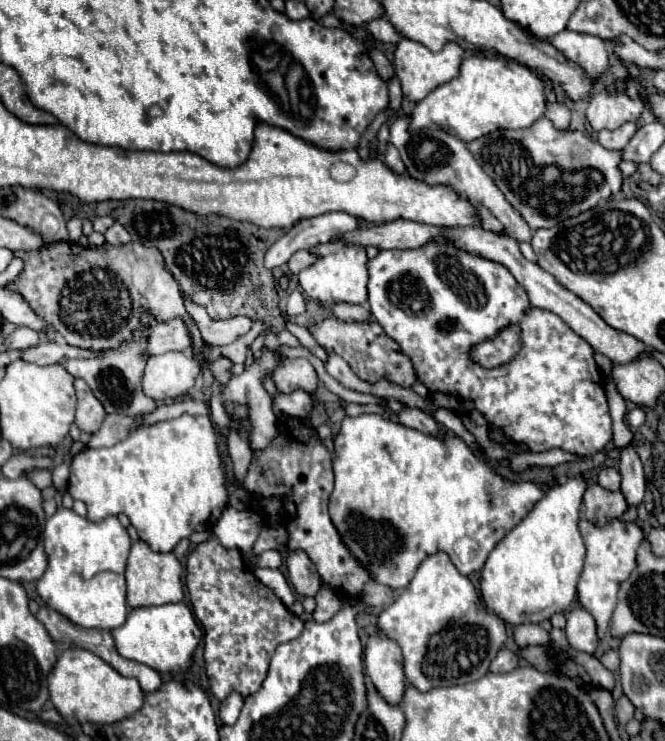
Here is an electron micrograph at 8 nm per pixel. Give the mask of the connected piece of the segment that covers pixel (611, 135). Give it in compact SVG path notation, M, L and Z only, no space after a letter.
M626 123L626 125L622 125L622 127L618 127L618 129L614 129L614 131L602 131L602 133L598 133L598 143L602 145L602 147L606 147L606 149L622 149L628 141L630 141L630 137L636 133L636 123Z

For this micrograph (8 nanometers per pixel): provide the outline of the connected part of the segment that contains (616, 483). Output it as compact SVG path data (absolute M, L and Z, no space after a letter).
M602 467L598 473L598 485L608 491L620 491L620 473L614 467Z

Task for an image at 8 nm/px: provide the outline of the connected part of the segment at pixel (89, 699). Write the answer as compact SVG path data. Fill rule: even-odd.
M70 647L62 653L50 673L48 689L60 715L66 719L76 719L78 723L118 723L132 717L144 705L144 693L138 681L122 677L98 655L80 647Z

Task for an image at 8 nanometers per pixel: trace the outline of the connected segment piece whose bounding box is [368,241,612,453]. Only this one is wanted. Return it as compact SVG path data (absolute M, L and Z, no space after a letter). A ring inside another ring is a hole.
M428 241L426 245L418 247L418 249L390 249L390 251L380 251L374 259L368 261L368 303L370 303L370 313L372 317L382 325L382 329L386 331L386 335L390 335L402 349L404 353L414 361L416 373L418 373L418 381L422 381L426 385L426 389L430 391L430 399L434 405L444 407L458 413L470 413L470 407L480 411L484 415L484 419L488 421L490 427L498 427L504 431L504 435L520 445L520 447L528 447L534 453L540 453L544 449L572 449L576 453L576 449L594 449L592 441L594 439L608 439L608 423L612 423L610 413L608 413L608 401L606 401L606 391L602 385L602 377L598 377L596 373L596 361L594 361L594 349L590 349L590 343L584 341L582 337L578 337L578 333L574 333L556 313L550 313L546 309L538 309L532 307L528 301L528 293L526 289L522 289L522 285L514 279L514 275L500 263L490 261L486 257L480 255L472 255L460 247L456 247L450 241ZM510 325L518 325L520 327L520 337L522 337L522 347L518 351L518 355L494 369L486 369L482 365L478 365L472 359L472 349L478 343L484 343L488 339L494 339L500 331L508 329Z

